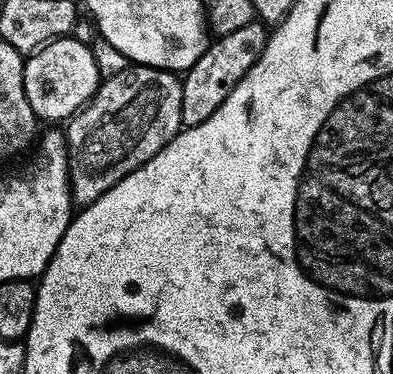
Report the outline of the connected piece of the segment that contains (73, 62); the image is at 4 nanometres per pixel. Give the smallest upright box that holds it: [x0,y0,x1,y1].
[24,35,101,123]

